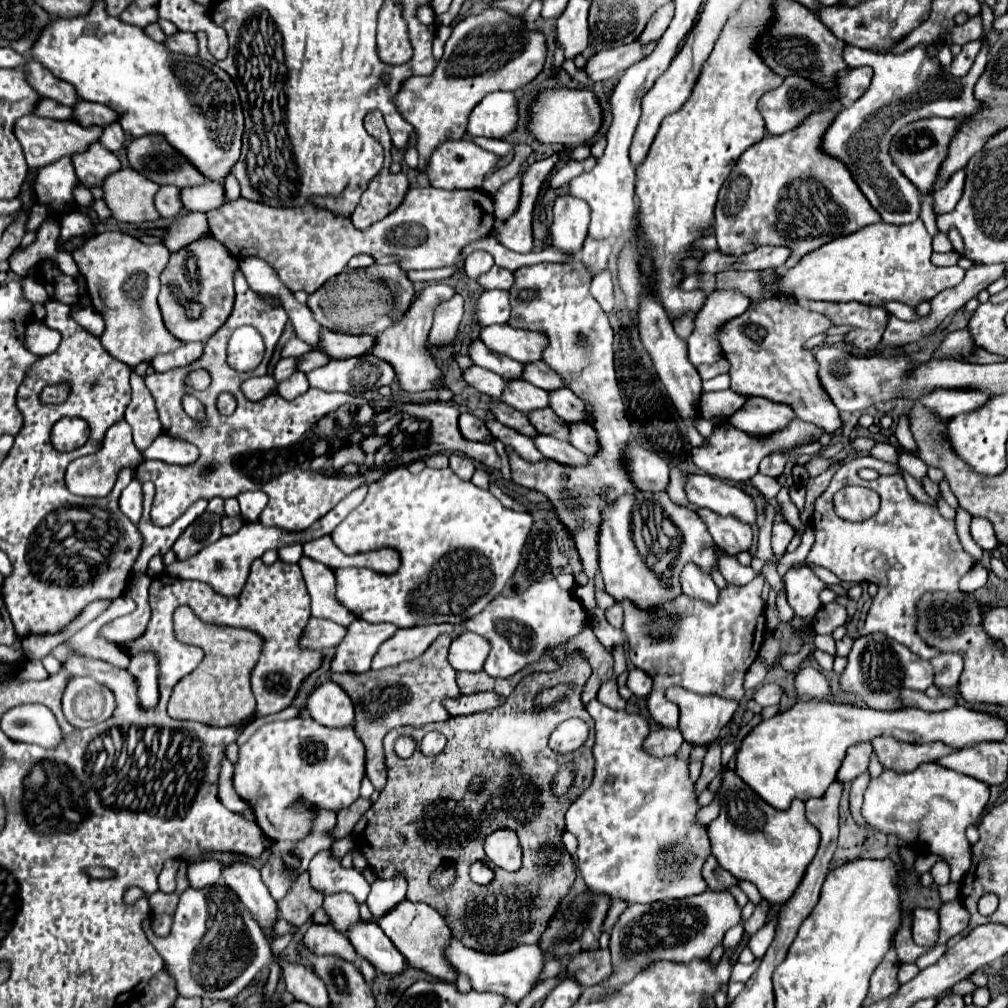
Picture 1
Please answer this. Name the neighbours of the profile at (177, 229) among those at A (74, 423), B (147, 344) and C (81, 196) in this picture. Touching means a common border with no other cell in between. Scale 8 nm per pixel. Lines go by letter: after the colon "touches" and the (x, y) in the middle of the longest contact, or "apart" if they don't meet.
A: apart
B: touches (165, 247)
C: apart

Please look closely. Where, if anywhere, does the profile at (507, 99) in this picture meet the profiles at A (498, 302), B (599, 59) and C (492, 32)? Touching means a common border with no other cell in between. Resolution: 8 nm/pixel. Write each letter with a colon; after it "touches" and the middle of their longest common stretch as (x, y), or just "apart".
A: apart
B: apart
C: touches (479, 102)

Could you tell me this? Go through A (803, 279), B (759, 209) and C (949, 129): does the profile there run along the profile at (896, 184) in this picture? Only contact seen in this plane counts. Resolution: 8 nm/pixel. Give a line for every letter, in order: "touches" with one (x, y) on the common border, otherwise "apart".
A: touches (898, 224)
B: touches (846, 167)
C: touches (904, 126)

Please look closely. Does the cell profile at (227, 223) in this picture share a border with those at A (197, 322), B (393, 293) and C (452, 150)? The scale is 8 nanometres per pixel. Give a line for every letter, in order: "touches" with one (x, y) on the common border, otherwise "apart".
A: touches (223, 246)
B: touches (392, 262)
C: touches (454, 189)

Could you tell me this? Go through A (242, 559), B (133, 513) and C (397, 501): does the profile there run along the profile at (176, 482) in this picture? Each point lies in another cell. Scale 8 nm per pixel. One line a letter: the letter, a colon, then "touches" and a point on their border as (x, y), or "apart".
A: touches (271, 526)
B: touches (137, 480)
C: touches (388, 472)

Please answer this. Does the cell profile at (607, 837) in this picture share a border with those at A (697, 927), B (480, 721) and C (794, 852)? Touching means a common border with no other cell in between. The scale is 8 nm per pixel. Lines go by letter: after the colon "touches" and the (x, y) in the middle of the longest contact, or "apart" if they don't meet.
A: touches (669, 899)
B: touches (591, 752)
C: touches (709, 839)

